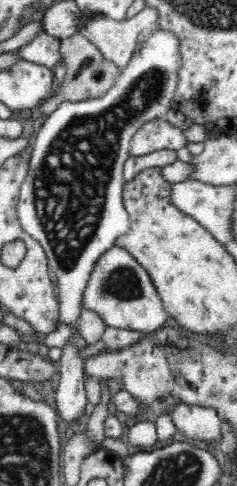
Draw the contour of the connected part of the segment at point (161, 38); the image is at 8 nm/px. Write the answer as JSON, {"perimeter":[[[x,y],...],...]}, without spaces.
{"perimeter":[[[158,28],[153,31],[151,37],[147,37],[143,43],[135,43],[133,53],[131,53],[129,57],[129,63],[122,69],[122,72],[118,75],[115,83],[107,93],[89,100],[61,101],[61,103],[57,105],[57,109],[53,110],[53,113],[44,116],[37,124],[37,131],[31,141],[33,150],[29,161],[29,173],[21,187],[17,201],[18,222],[22,226],[22,229],[33,239],[36,239],[44,248],[49,269],[55,274],[55,277],[57,277],[57,287],[59,287],[59,295],[57,295],[59,303],[59,323],[63,324],[63,326],[73,328],[75,334],[80,334],[78,325],[80,324],[81,312],[83,312],[85,307],[85,289],[87,289],[88,281],[95,271],[97,262],[100,261],[100,257],[103,256],[109,248],[116,245],[116,241],[121,236],[125,236],[130,230],[128,210],[124,206],[124,187],[126,182],[123,179],[123,165],[125,165],[125,161],[131,156],[130,143],[135,132],[141,129],[148,121],[165,118],[167,111],[173,108],[173,101],[176,99],[177,84],[180,80],[179,71],[183,61],[183,49],[180,49],[180,47],[180,37],[176,33],[173,33],[172,30],[169,29]]]}

